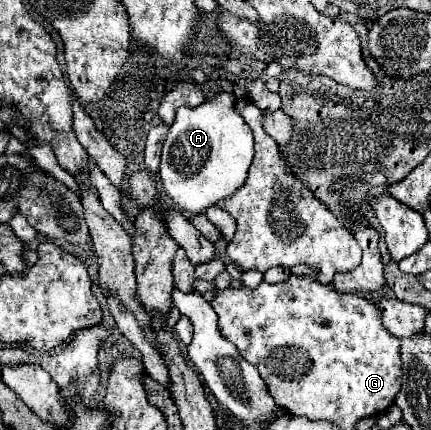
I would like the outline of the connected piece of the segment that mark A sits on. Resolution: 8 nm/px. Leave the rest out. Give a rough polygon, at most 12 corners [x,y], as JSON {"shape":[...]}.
{"shape":[[221,92],[181,106],[161,156],[175,208],[235,194],[253,132]]}

